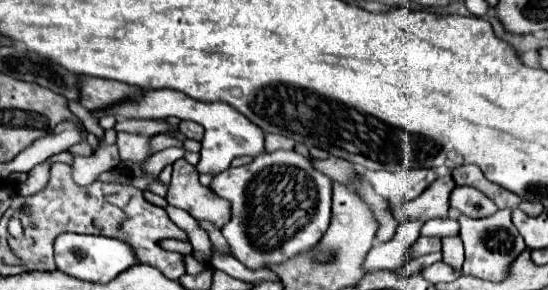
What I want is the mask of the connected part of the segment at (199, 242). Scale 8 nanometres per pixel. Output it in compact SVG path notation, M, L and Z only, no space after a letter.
M171 205L165 207L165 210L167 214L169 214L169 218L171 218L181 230L185 230L189 242L193 244L193 256L195 256L197 260L203 260L203 264L205 264L205 262L211 258L211 250L213 250L211 240L209 240L209 234L199 226L199 222L197 222L193 216L187 216L185 210Z

